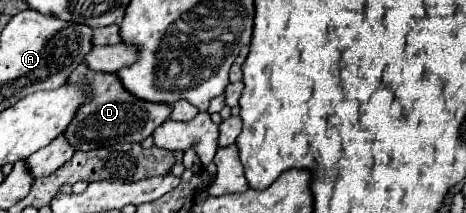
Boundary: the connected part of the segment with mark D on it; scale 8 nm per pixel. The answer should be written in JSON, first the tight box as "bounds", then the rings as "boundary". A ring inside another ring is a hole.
{"bounds":[63,65,171,151],"boundary":[[[87,65],[75,67],[69,81],[71,85],[81,85],[83,89],[89,87],[87,103],[83,103],[73,121],[63,131],[65,139],[71,143],[75,151],[93,151],[99,147],[109,147],[115,143],[141,143],[147,139],[171,113],[171,105],[165,103],[143,103],[133,95],[123,91],[119,77],[115,73],[95,73]]]}

